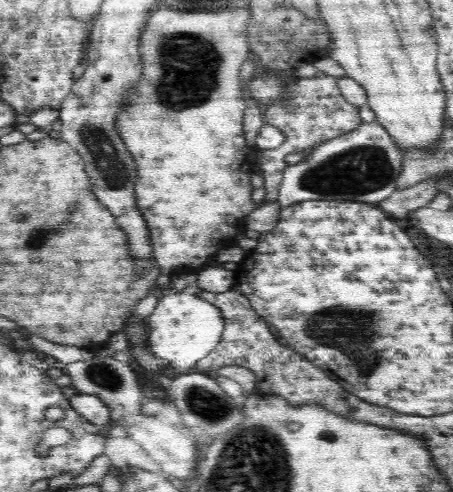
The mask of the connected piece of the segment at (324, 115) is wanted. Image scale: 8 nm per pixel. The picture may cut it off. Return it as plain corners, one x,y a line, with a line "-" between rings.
318,73
311,78
298,77
293,83
288,83
283,99
263,108
263,121
279,128
285,136
285,141
273,149
256,149
254,159
264,178
265,197
263,202
274,202
278,198
278,189
283,179
285,167
283,159
294,152
313,150
317,146
338,138
360,126
359,108
348,103
337,85
336,77

